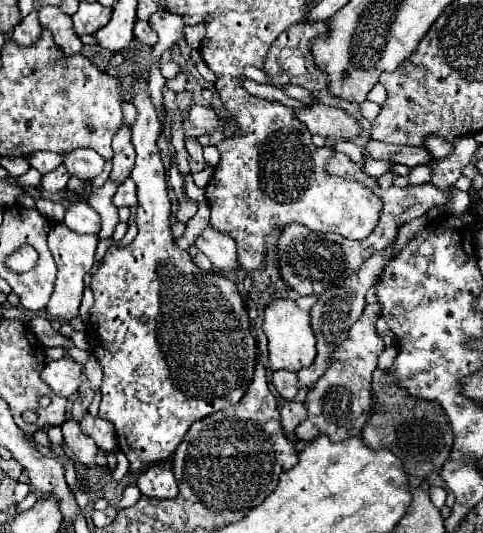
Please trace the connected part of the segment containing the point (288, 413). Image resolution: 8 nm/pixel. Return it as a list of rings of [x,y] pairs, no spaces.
[[[287,401],[285,407],[281,407],[281,423],[283,429],[287,431],[289,439],[295,439],[293,429],[297,427],[297,423],[301,423],[307,417],[307,405],[305,403],[297,403],[297,401]]]

